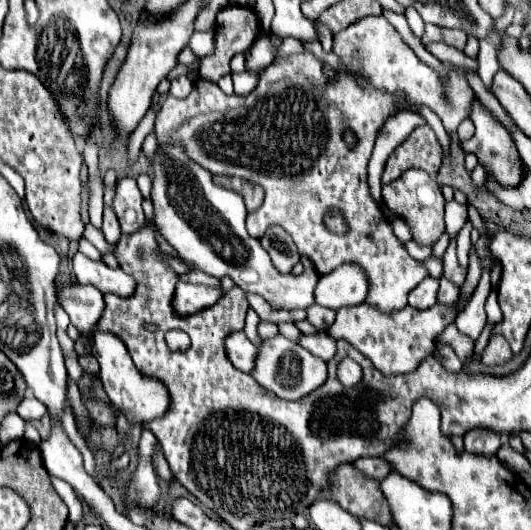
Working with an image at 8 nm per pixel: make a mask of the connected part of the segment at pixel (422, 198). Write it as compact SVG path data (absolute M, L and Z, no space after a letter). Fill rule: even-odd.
M418 168L406 170L400 178L382 186L382 198L392 212L402 216L412 226L414 240L418 240L420 244L434 244L444 232L444 204L446 202L440 192L438 182L428 172L418 170Z

